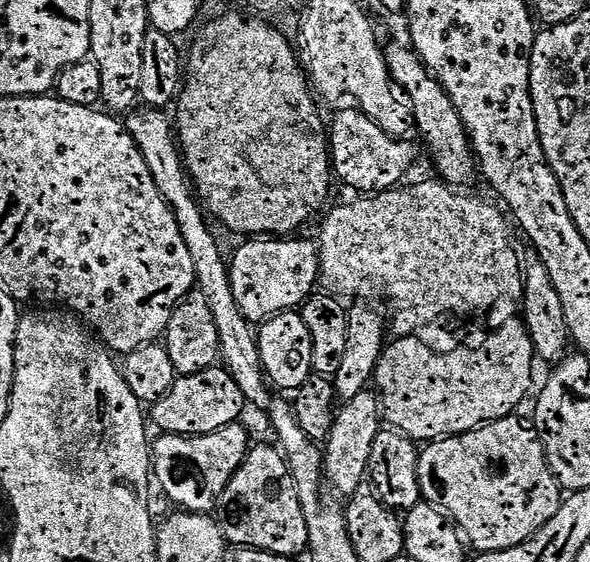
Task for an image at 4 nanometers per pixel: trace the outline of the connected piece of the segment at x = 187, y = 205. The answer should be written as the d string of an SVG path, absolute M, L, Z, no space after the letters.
M144 146L141 149L143 160L147 160L147 168L159 192L168 200L169 206L177 216L177 223L183 232L183 240L191 252L191 260L197 269L196 285L211 308L211 316L215 316L224 365L233 375L235 384L239 384L239 392L243 392L246 403L250 407L268 407L271 402L270 387L267 385L265 371L261 369L261 357L257 351L254 327L249 327L252 326L250 319L246 318L245 313L241 311L241 306L235 300L235 292L229 279L227 258L221 255L221 250L217 247L217 238L209 231L209 226L205 223L207 214L195 193L189 171L185 168L184 157L179 160L169 160L171 158L169 154L171 154L171 146Z

